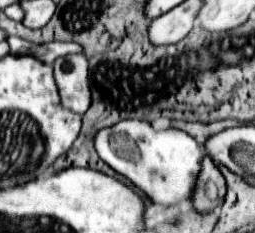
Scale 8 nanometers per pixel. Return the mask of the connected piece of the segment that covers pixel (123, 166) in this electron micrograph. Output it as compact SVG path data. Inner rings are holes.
M137 119L101 129L95 139L95 149L119 175L127 177L153 203L163 207L177 205L179 201L191 201L197 175L201 173L201 161L205 157L205 147L201 147L191 135L179 129L155 131L149 123Z

